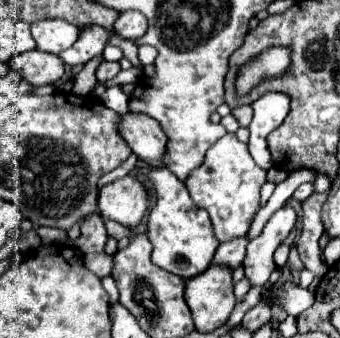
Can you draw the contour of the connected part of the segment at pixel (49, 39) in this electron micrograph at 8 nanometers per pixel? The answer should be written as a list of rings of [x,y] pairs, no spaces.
[[[37,20],[31,24],[31,34],[37,42],[37,50],[59,54],[75,44],[79,32],[73,24],[65,20]]]

